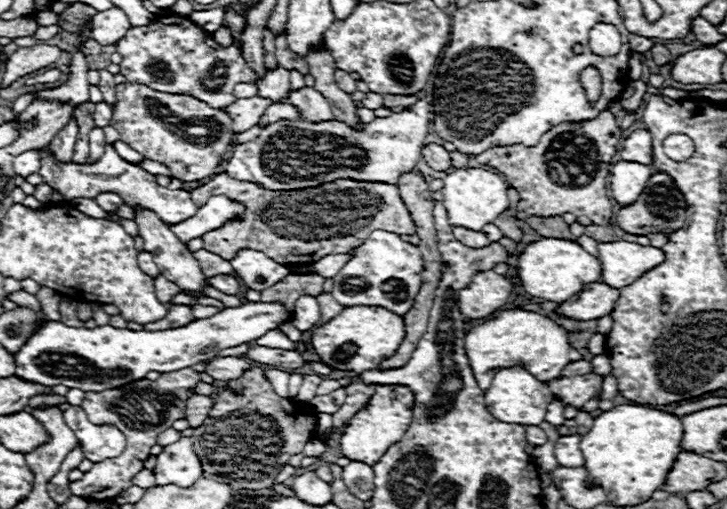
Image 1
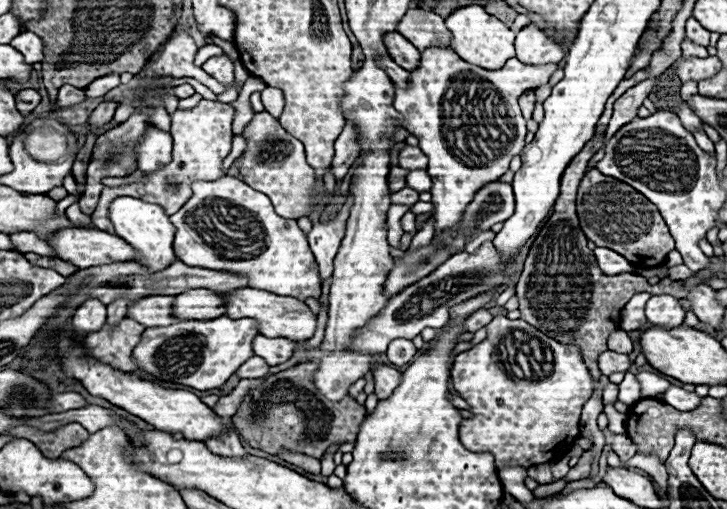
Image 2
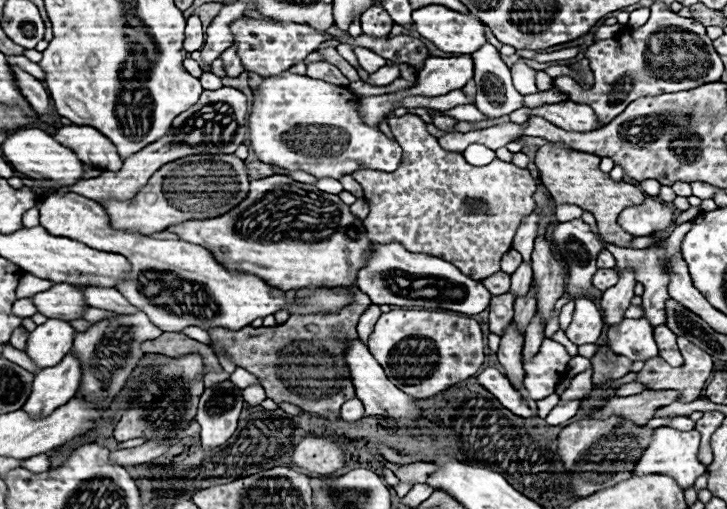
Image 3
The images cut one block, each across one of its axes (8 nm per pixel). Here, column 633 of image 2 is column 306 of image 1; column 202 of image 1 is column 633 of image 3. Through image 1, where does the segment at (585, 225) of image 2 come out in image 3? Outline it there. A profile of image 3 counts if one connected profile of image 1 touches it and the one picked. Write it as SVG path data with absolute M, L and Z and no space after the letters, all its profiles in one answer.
M540 146L536 152L536 166L540 172L540 180L542 180L544 188L548 190L554 206L574 204L586 212L592 212L596 218L596 224L598 224L598 232L606 242L622 246L622 248L632 248L632 240L636 236L632 236L630 232L620 228L618 214L626 206L642 202L644 192L638 186L624 182L624 180L620 180L620 182L612 180L610 174L598 170L600 158L594 154L586 154L586 152L570 152L570 150L562 150L562 148L554 148L554 146Z

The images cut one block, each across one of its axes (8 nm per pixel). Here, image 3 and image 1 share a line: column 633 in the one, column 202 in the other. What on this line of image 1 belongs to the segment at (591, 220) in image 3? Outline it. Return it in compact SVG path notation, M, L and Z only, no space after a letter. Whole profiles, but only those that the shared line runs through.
M196 250L194 252L194 258L198 258L200 266L202 266L202 272L206 274L206 278L214 276L214 274L232 274L232 266L228 260L220 258L218 254L214 252L208 252L208 250Z

